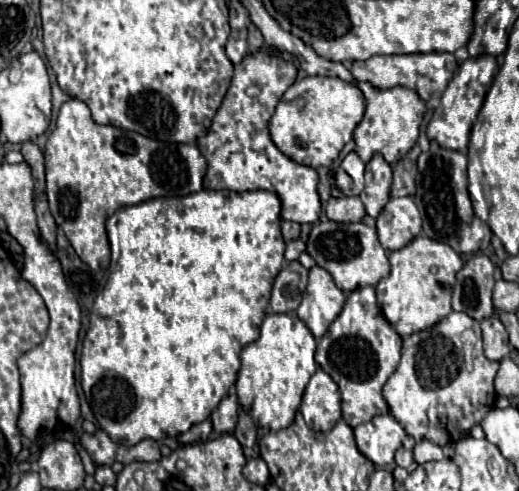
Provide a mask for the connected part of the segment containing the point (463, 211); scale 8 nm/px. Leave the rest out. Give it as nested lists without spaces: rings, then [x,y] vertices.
[[[434,147],[418,157],[418,177],[416,177],[416,205],[422,213],[422,229],[434,241],[446,241],[456,253],[470,255],[482,251],[490,245],[492,231],[480,223],[474,223],[472,201],[468,193],[468,157],[460,151]]]

